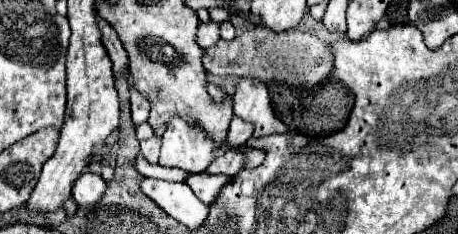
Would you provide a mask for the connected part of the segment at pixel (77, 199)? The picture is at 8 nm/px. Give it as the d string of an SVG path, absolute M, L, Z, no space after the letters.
M84 173L72 189L72 199L78 207L88 207L88 205L96 205L102 195L106 191L106 183L100 175L94 173Z

